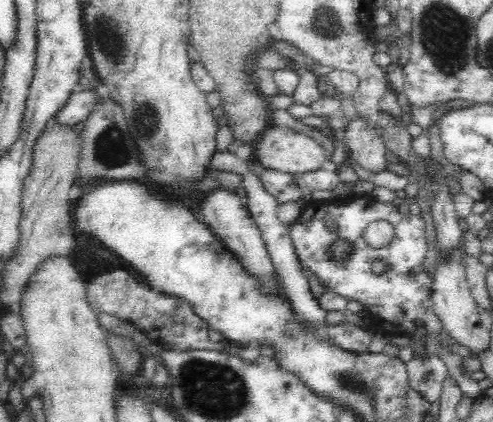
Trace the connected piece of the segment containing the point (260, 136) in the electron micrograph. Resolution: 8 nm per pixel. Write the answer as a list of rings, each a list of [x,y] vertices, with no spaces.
[[[267,125],[257,135],[252,143],[252,154],[261,165],[267,169],[282,171],[300,177],[306,171],[315,171],[324,167],[328,163],[332,163],[336,157],[326,159],[323,147],[309,136],[295,131],[292,128],[281,125]]]

